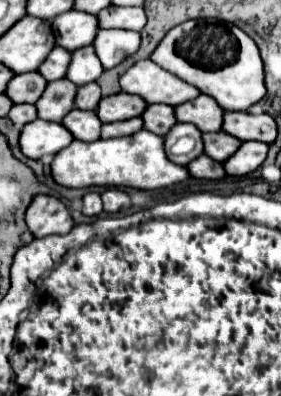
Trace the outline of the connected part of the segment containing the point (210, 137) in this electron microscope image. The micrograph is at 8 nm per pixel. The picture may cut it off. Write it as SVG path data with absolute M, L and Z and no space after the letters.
M222 131L204 133L202 139L204 139L204 153L208 157L212 157L214 161L218 161L218 163L224 163L242 145L242 141L234 141L234 137L228 137Z

